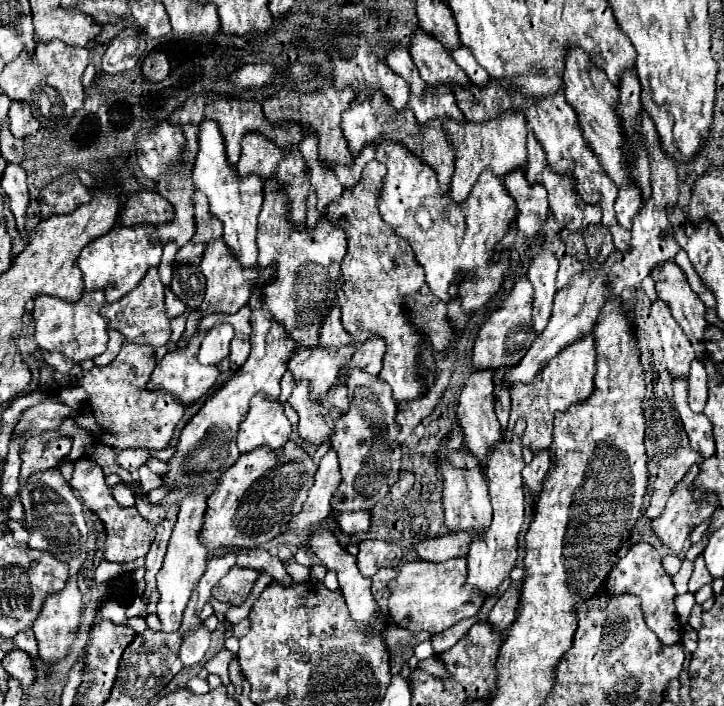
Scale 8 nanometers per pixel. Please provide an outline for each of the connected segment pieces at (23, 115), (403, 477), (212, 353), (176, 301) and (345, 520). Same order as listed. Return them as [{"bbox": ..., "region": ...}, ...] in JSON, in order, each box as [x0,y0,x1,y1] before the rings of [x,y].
[{"bbox":[10,102,40,138],"region":[[[12,102],[10,106],[10,132],[16,138],[26,138],[36,134],[40,128],[38,120],[32,116],[32,110],[26,102]]]},{"bbox":[390,472,414,500],"region":[[[402,472],[402,474],[400,474],[400,480],[398,480],[398,482],[392,486],[392,490],[390,490],[392,500],[402,498],[402,496],[412,488],[412,484],[414,484],[414,474],[412,474],[412,472]]]},{"bbox":[198,322,234,364],"region":[[[218,322],[206,332],[198,360],[200,364],[220,364],[230,354],[230,340],[234,338],[234,328],[228,322]]]},{"bbox":[166,288,186,318],"region":[[[166,288],[166,314],[168,314],[168,318],[178,318],[184,312],[186,312],[186,304],[180,298],[176,298],[170,288]]]},{"bbox":[334,512,370,534],"region":[[[334,512],[334,518],[344,534],[370,530],[370,512]]]}]

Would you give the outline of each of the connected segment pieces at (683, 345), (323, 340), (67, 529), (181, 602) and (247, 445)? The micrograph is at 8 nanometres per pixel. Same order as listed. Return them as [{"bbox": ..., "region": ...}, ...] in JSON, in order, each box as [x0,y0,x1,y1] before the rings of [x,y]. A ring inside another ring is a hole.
[{"bbox":[650,302,696,378],"region":[[[654,302],[650,316],[658,324],[658,332],[662,336],[664,354],[666,354],[666,366],[672,378],[676,376],[688,376],[690,362],[696,358],[696,352],[692,350],[692,344],[688,342],[688,336],[684,330],[680,330],[680,324],[672,318],[668,306],[664,302]]]},{"bbox":[320,304,352,348],"region":[[[332,304],[328,314],[322,318],[322,326],[320,326],[320,344],[324,348],[338,348],[338,346],[346,346],[350,344],[352,338],[346,334],[346,330],[342,328],[340,322],[340,306]]]},{"bbox":[20,470,86,574],"region":[[[46,470],[34,474],[26,486],[20,486],[20,498],[24,506],[24,520],[34,530],[28,538],[28,546],[34,550],[44,550],[54,554],[60,562],[68,564],[68,572],[76,574],[86,560],[86,520],[82,502],[72,492],[70,484],[62,478],[58,470]]]},{"bbox":[156,494,208,632],"region":[[[188,494],[180,502],[178,522],[176,522],[172,538],[168,542],[164,566],[160,568],[160,572],[156,576],[158,592],[160,592],[158,618],[162,622],[162,632],[176,632],[180,628],[182,612],[190,600],[190,594],[206,570],[208,548],[200,542],[200,526],[204,522],[204,510],[206,510],[206,496],[204,494]]]},{"bbox":[238,394,292,452],"region":[[[256,394],[250,402],[246,420],[240,424],[238,448],[248,452],[266,444],[272,450],[278,450],[290,440],[290,430],[292,426],[284,414],[284,404],[280,400],[264,398],[264,394]]]}]

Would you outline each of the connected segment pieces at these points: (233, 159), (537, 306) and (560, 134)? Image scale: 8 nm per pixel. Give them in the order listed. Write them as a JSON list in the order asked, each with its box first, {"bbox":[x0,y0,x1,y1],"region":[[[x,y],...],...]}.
[{"bbox":[170,94,300,168],"region":[[[198,94],[192,98],[192,106],[190,106],[190,98],[184,100],[178,110],[172,112],[170,116],[170,122],[178,122],[178,124],[202,124],[204,118],[210,118],[214,120],[220,130],[222,130],[222,135],[224,137],[224,144],[226,147],[227,157],[230,160],[230,164],[235,168],[236,164],[240,158],[241,154],[241,141],[242,136],[246,132],[262,132],[266,134],[268,138],[276,140],[278,146],[289,146],[286,149],[297,147],[298,142],[300,142],[300,130],[296,130],[298,126],[272,126],[272,122],[268,122],[268,118],[264,118],[262,114],[262,106],[258,102],[244,102],[244,100],[238,100],[238,98],[232,98],[232,96],[216,96],[216,94]]]},{"bbox":[528,250,558,334],"region":[[[540,250],[530,266],[528,266],[528,280],[534,286],[534,330],[540,334],[544,326],[548,324],[548,314],[552,314],[552,302],[556,294],[556,272],[558,272],[558,260],[550,250]]]},{"bbox":[524,86,630,250],"region":[[[560,86],[560,94],[552,94],[552,98],[524,98],[528,102],[528,126],[532,128],[534,136],[542,144],[542,148],[548,154],[548,164],[558,174],[570,174],[574,176],[576,190],[586,203],[598,202],[602,206],[602,224],[612,232],[614,246],[618,250],[628,250],[630,246],[630,232],[622,230],[622,226],[616,222],[614,216],[614,200],[618,196],[618,186],[604,174],[598,156],[586,146],[582,138],[582,130],[576,120],[576,112],[564,98],[564,86]]]}]

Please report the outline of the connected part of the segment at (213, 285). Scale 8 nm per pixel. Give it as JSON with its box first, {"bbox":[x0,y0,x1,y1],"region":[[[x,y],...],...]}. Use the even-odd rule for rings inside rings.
{"bbox":[200,238,270,314],"region":[[[222,238],[206,246],[206,254],[204,254],[200,268],[208,280],[204,300],[214,300],[214,312],[224,312],[224,314],[236,314],[248,302],[254,290],[254,282],[256,284],[266,282],[266,276],[270,276],[268,268],[260,270],[260,266],[250,266],[248,270],[244,270],[240,262],[232,262],[232,254],[228,254],[228,246],[224,246]]]}

